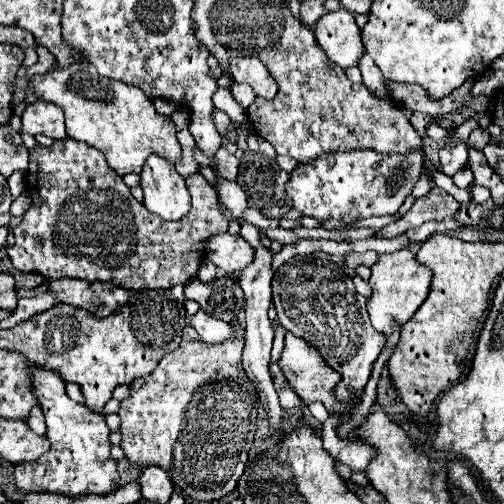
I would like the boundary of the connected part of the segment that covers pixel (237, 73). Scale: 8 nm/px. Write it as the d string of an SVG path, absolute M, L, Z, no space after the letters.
M233 58L229 62L235 82L249 84L257 96L271 100L277 94L277 82L259 58Z

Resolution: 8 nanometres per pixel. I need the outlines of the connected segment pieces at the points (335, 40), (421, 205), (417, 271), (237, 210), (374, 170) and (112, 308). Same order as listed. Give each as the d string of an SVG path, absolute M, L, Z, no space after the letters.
M337 10L315 24L315 36L319 46L325 50L327 58L347 70L349 66L357 66L363 54L361 30L355 24L355 16L347 10Z
M433 188L429 194L415 200L413 208L399 222L389 224L377 236L395 238L395 236L399 236L399 234L403 234L403 232L407 232L411 228L421 226L423 222L429 222L429 220L443 222L445 216L455 216L457 210L459 210L459 202L453 196L449 196L441 188Z
M403 248L393 254L379 254L377 262L371 266L371 272L373 274L369 278L369 286L373 288L373 296L367 300L371 324L375 326L375 330L383 332L385 336L391 336L393 324L405 324L427 298L431 290L433 272L427 266L419 264L409 248Z
M217 178L217 180L219 180L219 194L221 194L223 204L231 210L231 214L237 220L243 222L243 210L247 208L245 192L235 182L229 182L229 180L223 180L223 178Z
M355 150L345 154L319 156L309 164L299 164L291 172L287 192L295 208L303 216L317 220L361 220L369 216L395 214L405 198L411 194L415 182L423 174L423 152L407 156L387 156L371 150Z
M73 278L49 282L49 292L55 294L61 302L83 308L91 314L99 314L101 318L119 312L131 296L129 290L123 290L109 282L89 282Z

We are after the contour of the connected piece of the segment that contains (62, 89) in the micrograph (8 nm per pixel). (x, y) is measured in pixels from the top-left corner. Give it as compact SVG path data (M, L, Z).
M89 62L55 68L43 76L35 76L31 80L31 88L41 100L53 102L63 110L67 136L97 148L109 162L109 168L119 176L131 172L141 174L141 168L151 154L157 154L171 164L181 160L181 146L175 136L177 130L173 120L157 114L153 102L143 96L139 88L99 76L95 66Z

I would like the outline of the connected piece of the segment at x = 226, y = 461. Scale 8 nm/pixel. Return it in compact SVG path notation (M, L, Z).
M231 320L233 336L223 344L207 344L193 328L183 330L179 348L157 364L157 368L131 384L131 396L121 400L121 448L127 460L137 466L159 466L163 468L175 486L179 486L189 498L199 502L215 502L225 498L243 474L249 448L255 436L255 420L259 398L241 366L241 352L245 344L245 330L239 320Z

